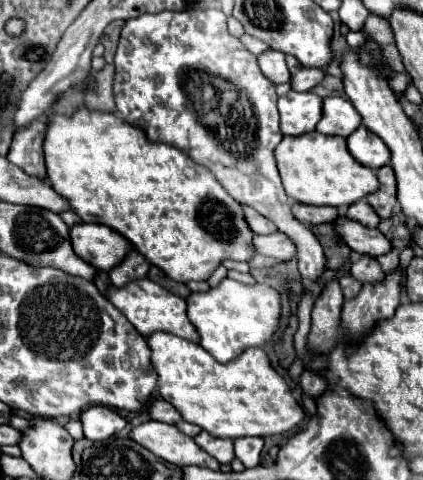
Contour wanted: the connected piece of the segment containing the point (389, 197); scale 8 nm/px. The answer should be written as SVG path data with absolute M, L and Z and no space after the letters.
M389 164L379 168L377 170L377 178L381 182L381 186L379 186L379 190L375 194L367 196L367 202L375 208L375 212L381 218L391 218L393 208L397 204L397 182L395 182L393 168Z

